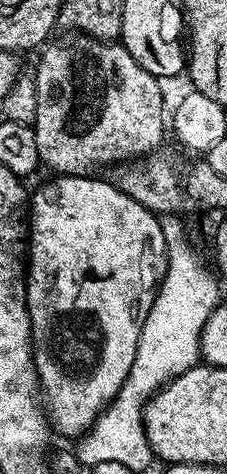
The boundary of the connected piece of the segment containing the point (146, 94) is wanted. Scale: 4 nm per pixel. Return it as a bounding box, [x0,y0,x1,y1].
[33,33,163,175]

